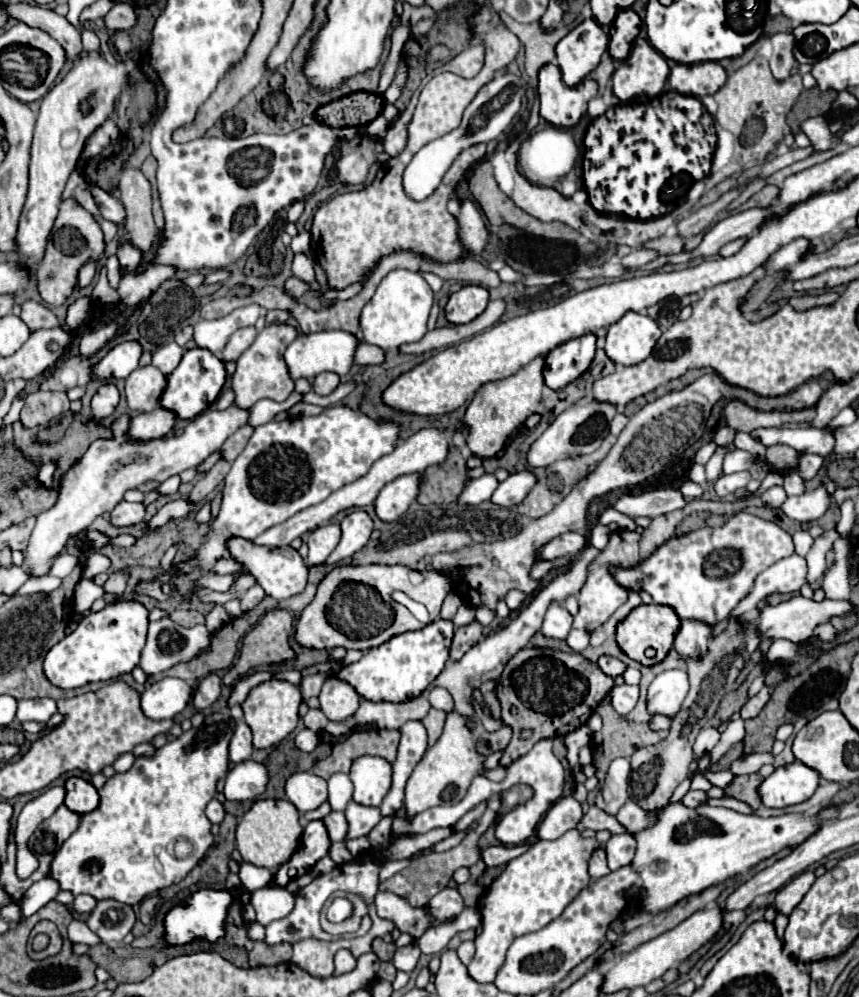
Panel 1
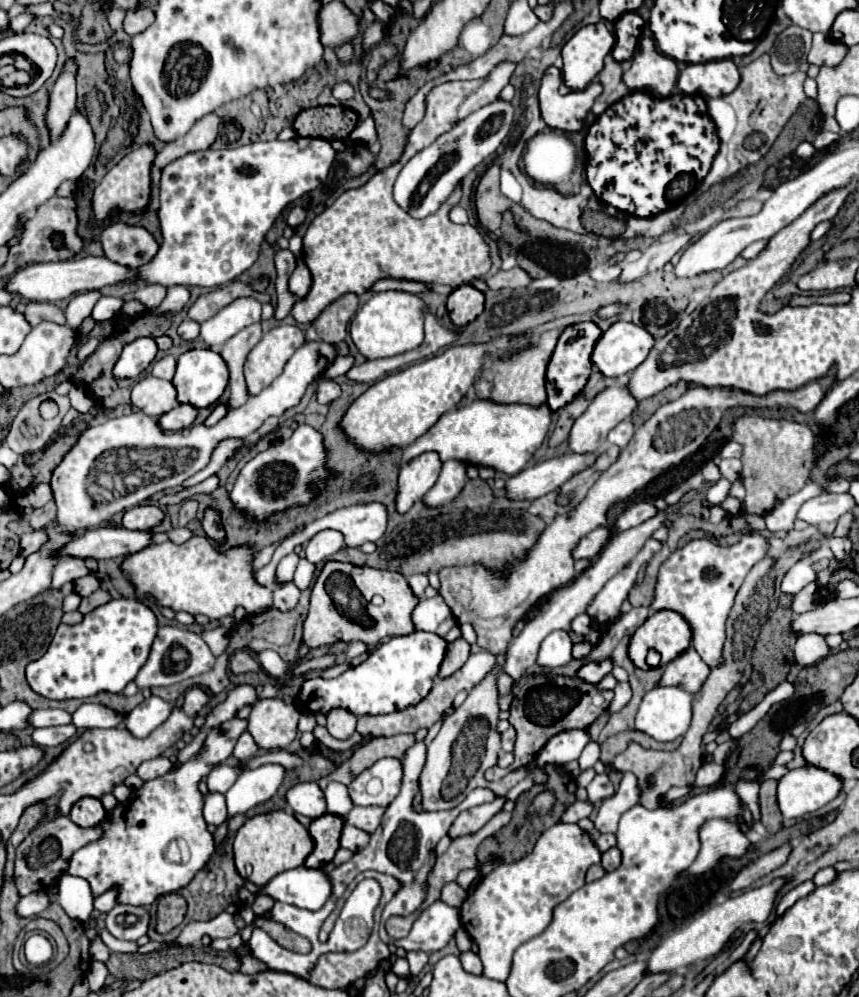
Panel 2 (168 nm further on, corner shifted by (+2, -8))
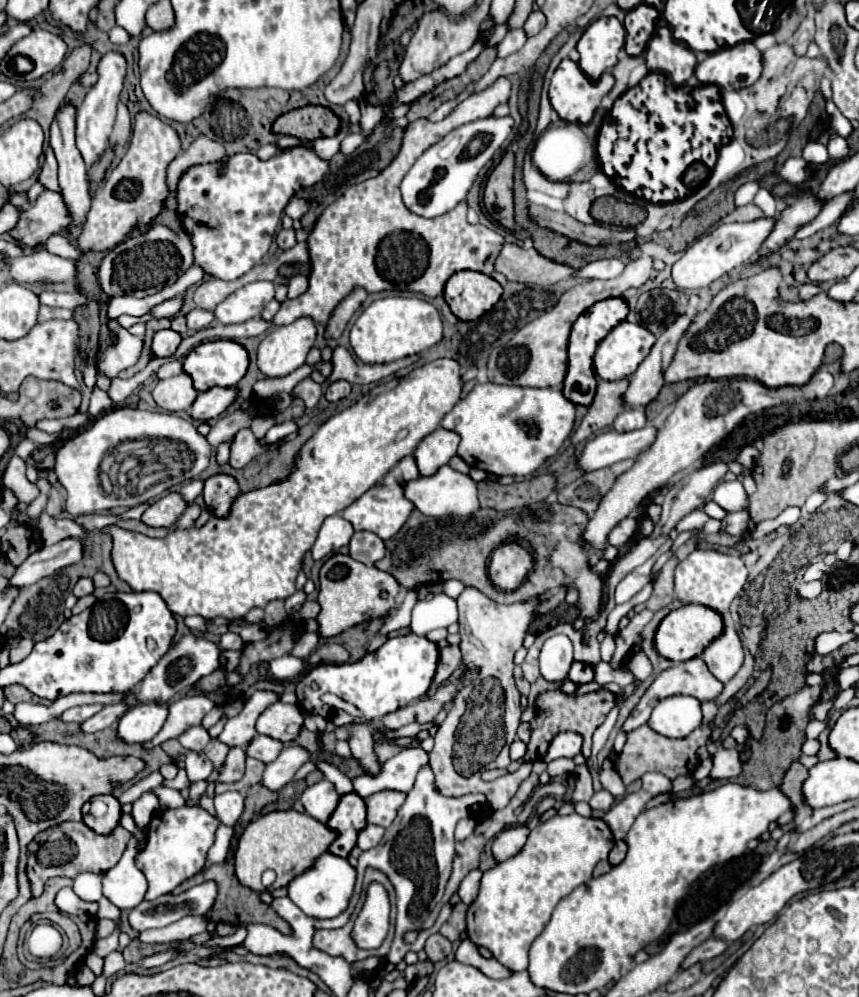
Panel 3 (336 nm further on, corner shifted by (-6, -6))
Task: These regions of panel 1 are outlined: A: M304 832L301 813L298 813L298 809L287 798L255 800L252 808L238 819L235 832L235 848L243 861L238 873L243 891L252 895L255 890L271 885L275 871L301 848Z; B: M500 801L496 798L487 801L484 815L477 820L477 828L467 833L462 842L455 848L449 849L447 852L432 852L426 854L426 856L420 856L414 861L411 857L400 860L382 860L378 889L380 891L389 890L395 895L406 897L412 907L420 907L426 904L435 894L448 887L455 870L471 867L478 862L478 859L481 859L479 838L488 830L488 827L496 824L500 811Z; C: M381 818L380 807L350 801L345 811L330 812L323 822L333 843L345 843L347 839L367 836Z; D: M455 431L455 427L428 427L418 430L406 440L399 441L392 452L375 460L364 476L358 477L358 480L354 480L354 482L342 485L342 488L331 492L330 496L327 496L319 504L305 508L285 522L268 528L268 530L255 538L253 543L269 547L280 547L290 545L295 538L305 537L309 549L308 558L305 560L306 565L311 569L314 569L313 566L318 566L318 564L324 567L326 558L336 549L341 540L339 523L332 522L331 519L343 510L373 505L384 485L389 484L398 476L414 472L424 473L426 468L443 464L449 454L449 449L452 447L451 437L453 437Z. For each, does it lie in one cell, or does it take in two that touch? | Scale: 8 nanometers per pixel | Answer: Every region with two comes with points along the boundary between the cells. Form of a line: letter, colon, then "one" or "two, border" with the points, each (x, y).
A: two, border (243, 862), (247, 861), (254, 865), (268, 867), (274, 871)
B: two, border (413, 861), (406, 867), (379, 881)
C: two, border (345, 811), (344, 815), (348, 826), (347, 838)
D: two, border (331, 522), (329, 521), (315, 527), (305, 537)

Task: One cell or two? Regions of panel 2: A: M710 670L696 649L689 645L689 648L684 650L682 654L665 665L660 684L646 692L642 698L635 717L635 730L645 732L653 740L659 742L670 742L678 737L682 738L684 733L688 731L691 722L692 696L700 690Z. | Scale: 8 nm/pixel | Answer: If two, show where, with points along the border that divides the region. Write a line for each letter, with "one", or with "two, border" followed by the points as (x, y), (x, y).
A: two, border (659, 685), (676, 685), (692, 695)

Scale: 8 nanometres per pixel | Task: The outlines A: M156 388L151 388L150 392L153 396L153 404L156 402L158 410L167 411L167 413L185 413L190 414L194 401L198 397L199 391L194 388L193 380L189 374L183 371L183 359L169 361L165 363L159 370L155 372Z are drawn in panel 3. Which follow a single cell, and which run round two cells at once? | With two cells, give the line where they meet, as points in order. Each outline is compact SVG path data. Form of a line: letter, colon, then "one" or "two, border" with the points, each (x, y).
A: two, border (183, 371), (170, 377), (156, 380)

